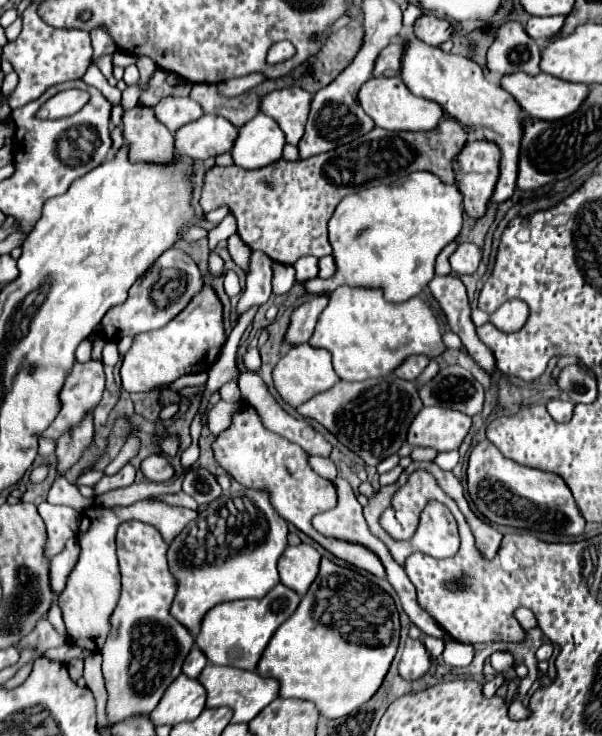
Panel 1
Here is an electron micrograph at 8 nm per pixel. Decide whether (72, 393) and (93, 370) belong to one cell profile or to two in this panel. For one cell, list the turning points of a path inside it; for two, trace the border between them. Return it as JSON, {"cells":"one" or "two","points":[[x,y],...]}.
{"cells":"one","points":[[86,385]]}

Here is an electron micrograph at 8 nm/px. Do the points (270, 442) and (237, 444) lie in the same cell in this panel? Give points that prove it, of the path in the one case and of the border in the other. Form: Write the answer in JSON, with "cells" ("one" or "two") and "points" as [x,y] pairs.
{"cells":"one","points":[[255,441]]}

